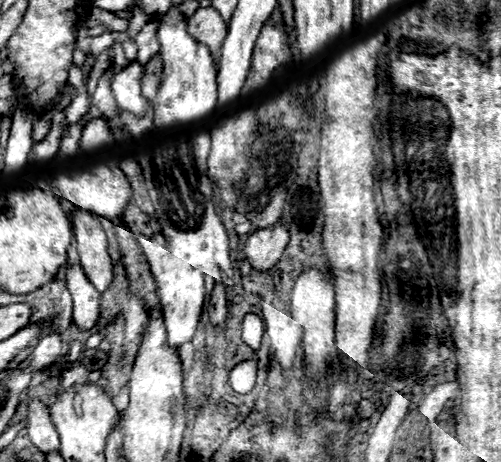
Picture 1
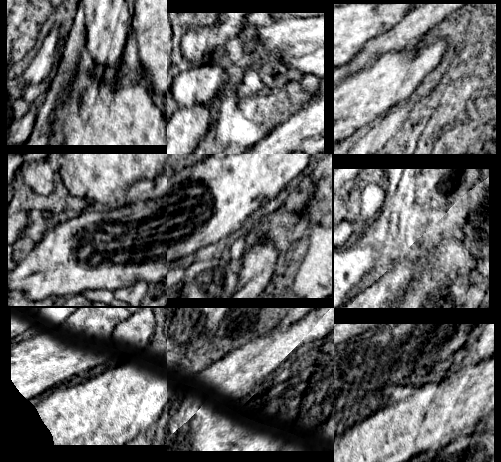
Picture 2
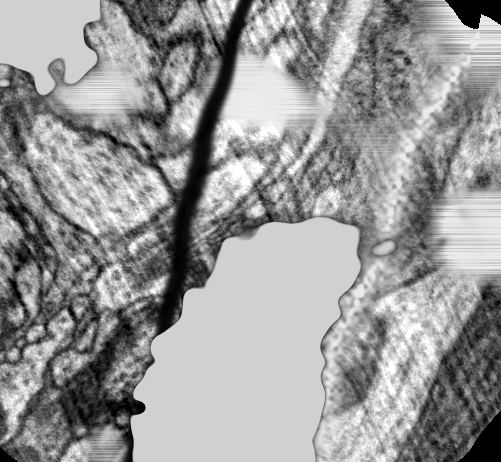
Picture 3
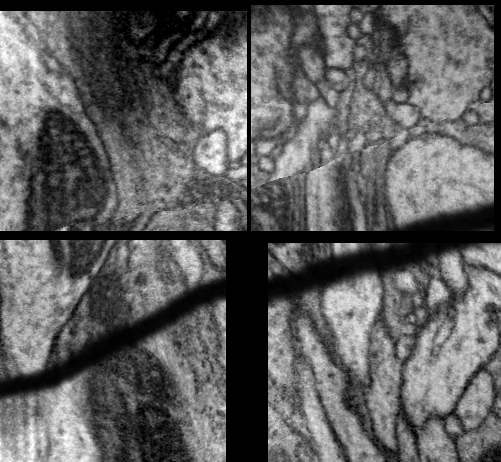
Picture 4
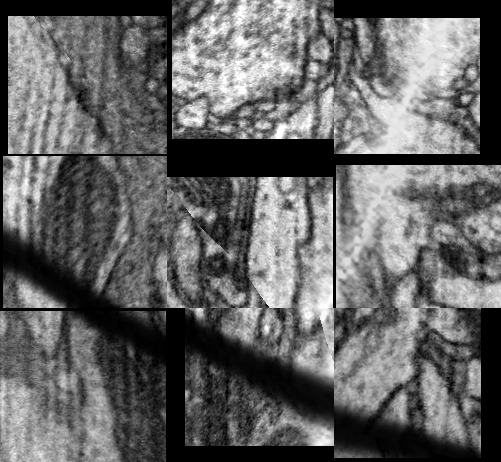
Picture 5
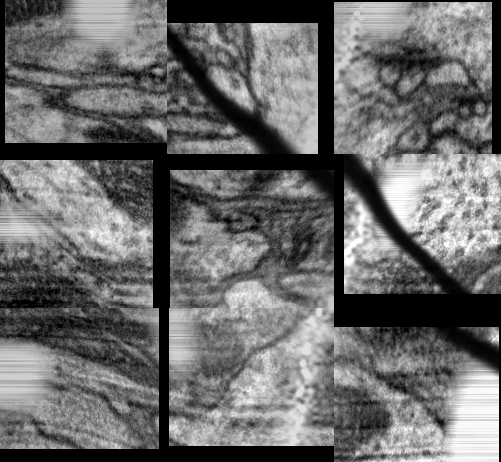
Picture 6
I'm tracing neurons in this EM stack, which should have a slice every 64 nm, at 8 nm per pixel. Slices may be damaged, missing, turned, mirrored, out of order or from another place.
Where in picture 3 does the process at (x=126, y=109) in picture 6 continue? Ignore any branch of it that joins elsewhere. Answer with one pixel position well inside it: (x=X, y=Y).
(x=250, y=42)

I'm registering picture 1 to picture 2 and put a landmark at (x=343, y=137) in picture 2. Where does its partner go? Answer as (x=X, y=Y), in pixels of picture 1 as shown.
(x=187, y=366)

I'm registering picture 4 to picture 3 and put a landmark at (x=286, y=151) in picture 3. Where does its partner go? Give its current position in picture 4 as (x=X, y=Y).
(x=313, y=308)

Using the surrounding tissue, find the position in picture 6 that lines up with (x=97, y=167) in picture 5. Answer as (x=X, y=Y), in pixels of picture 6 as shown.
(x=379, y=403)

